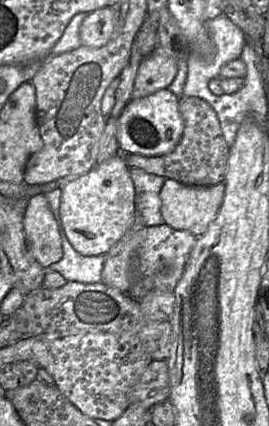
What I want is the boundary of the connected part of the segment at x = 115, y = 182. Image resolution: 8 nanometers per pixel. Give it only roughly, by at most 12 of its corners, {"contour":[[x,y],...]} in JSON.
{"contour":[[122,152],[62,186],[73,249],[106,255],[137,221]]}

